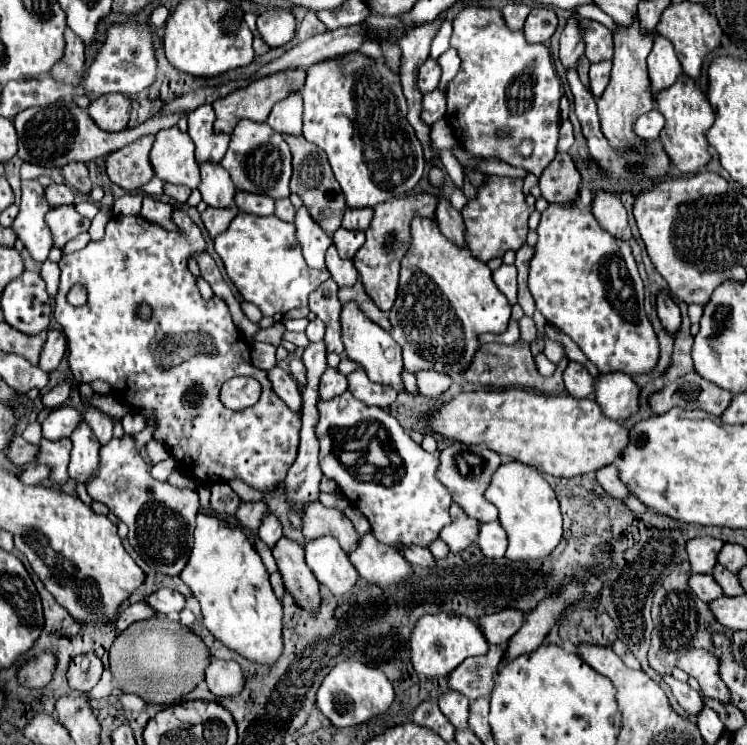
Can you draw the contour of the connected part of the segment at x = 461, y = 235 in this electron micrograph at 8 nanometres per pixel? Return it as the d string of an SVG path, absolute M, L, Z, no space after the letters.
M439 197L439 205L435 209L435 219L437 225L441 229L441 233L451 239L453 243L465 247L465 225L463 225L463 217L457 209L451 207L449 199Z

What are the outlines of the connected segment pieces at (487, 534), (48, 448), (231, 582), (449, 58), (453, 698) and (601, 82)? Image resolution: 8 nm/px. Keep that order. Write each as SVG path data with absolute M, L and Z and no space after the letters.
M499 521L481 523L477 543L479 543L481 551L485 553L485 557L499 559L505 555L505 549L507 549L507 533L505 533L505 529L501 529Z
M41 439L41 453L37 457L37 465L49 465L51 467L51 481L53 483L65 483L67 481L67 465L71 455L71 439L61 441L47 441Z
M199 513L191 557L181 571L201 605L205 627L229 649L249 661L273 665L281 655L281 603L275 597L269 573L253 549L243 527L229 525L219 517Z
M449 49L449 51L445 51L439 59L439 65L441 65L441 69L443 69L443 75L441 75L441 81L439 81L439 89L441 91L445 91L445 87L447 87L447 83L455 77L455 73L459 71L459 55L457 55L457 51L453 51L453 49Z
M447 691L439 697L439 709L455 725L455 729L467 729L469 699L457 691Z
M601 61L601 63L591 65L589 81L591 81L593 97L601 97L601 93L609 85L609 75L611 75L611 61Z

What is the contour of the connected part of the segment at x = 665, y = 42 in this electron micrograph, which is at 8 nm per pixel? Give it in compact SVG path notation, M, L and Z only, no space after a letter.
M655 35L653 49L647 57L647 69L649 69L653 95L657 95L661 89L667 89L669 85L673 85L675 79L681 75L681 63L679 63L669 39Z

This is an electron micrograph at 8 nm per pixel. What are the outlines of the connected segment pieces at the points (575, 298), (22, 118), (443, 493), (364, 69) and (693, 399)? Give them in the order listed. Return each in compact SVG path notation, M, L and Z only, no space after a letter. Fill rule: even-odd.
M549 203L549 207L541 213L537 233L539 241L535 245L535 257L531 261L529 291L541 315L557 329L567 333L589 357L589 361L597 365L599 373L621 371L631 377L639 373L649 373L659 357L659 341L643 309L643 281L639 277L629 243L605 233L593 213L583 211L577 203Z
M59 99L59 101L45 105L45 107L25 109L23 113L19 113L15 117L15 129L19 135L17 157L25 163L35 163L35 165L43 165L43 167L63 167L69 161L87 163L87 161L97 159L101 155L109 155L109 153L137 141L143 135L173 127L181 117L183 117L181 113L173 113L171 117L169 115L153 117L153 119L145 121L143 125L137 125L135 129L125 129L119 133L107 133L107 131L99 129L95 125L95 121L83 109L79 109L71 99Z
M349 391L331 401L319 401L319 421L315 435L319 439L319 465L327 479L335 481L341 493L357 495L355 507L369 519L373 535L387 545L421 545L427 547L439 537L439 531L449 525L449 491L437 481L435 471L439 459L423 451L395 417L381 407L369 407L355 399ZM357 437L367 437L367 453L361 463L361 453L355 451Z
M349 53L307 69L303 85L303 137L319 145L331 163L349 207L375 207L411 191L423 177L423 147L407 121L399 75L383 61Z
M687 373L649 397L649 407L655 415L679 405L683 409L701 409L719 417L729 403L731 395L725 389L699 377L697 373Z

